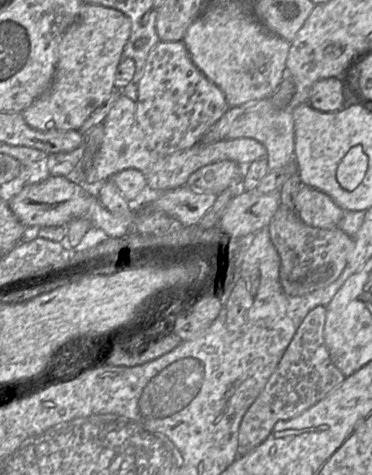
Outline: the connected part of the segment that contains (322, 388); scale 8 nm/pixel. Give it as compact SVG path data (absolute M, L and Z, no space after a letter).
M326 307L312 309L298 327L277 368L242 418L238 435L238 456L263 443L278 422L289 420L327 396L346 378L335 366L324 340Z

